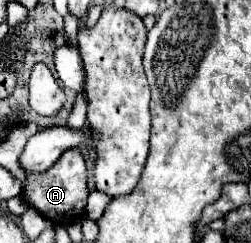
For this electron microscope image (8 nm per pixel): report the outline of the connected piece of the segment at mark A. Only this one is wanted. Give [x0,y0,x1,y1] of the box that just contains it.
[23,148,87,226]

